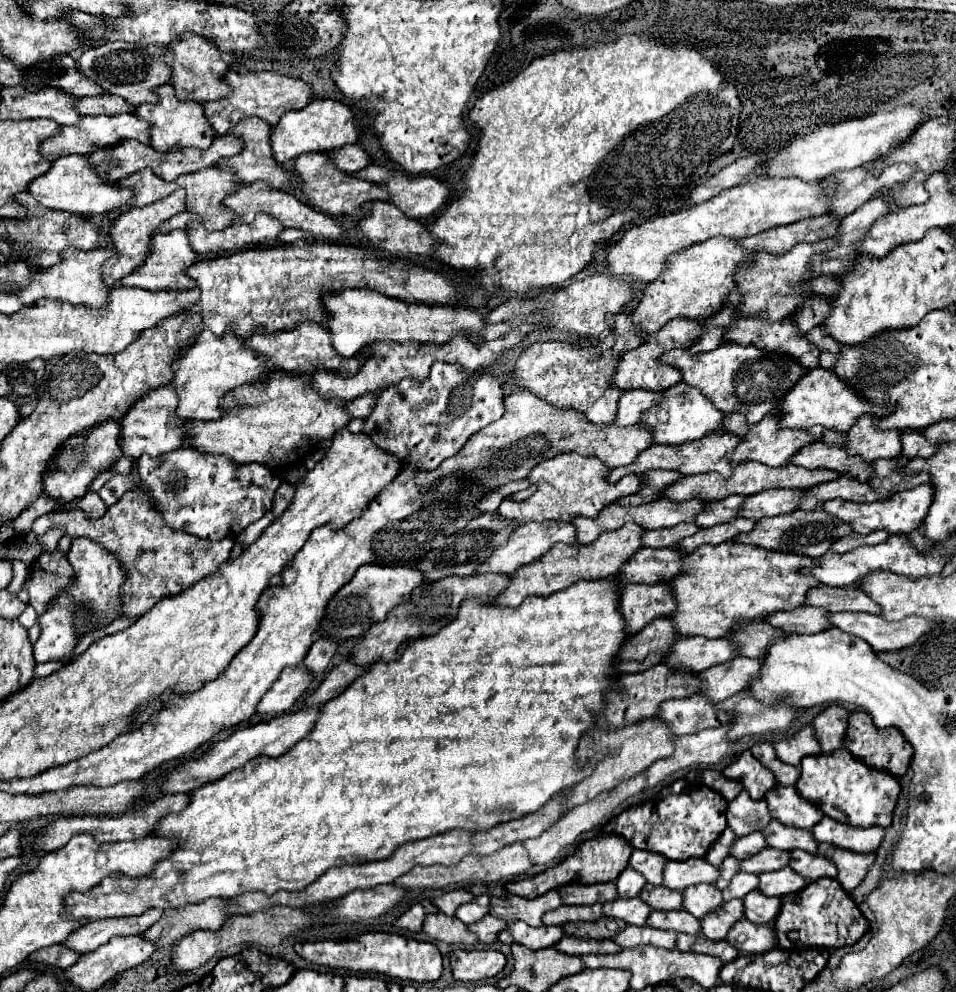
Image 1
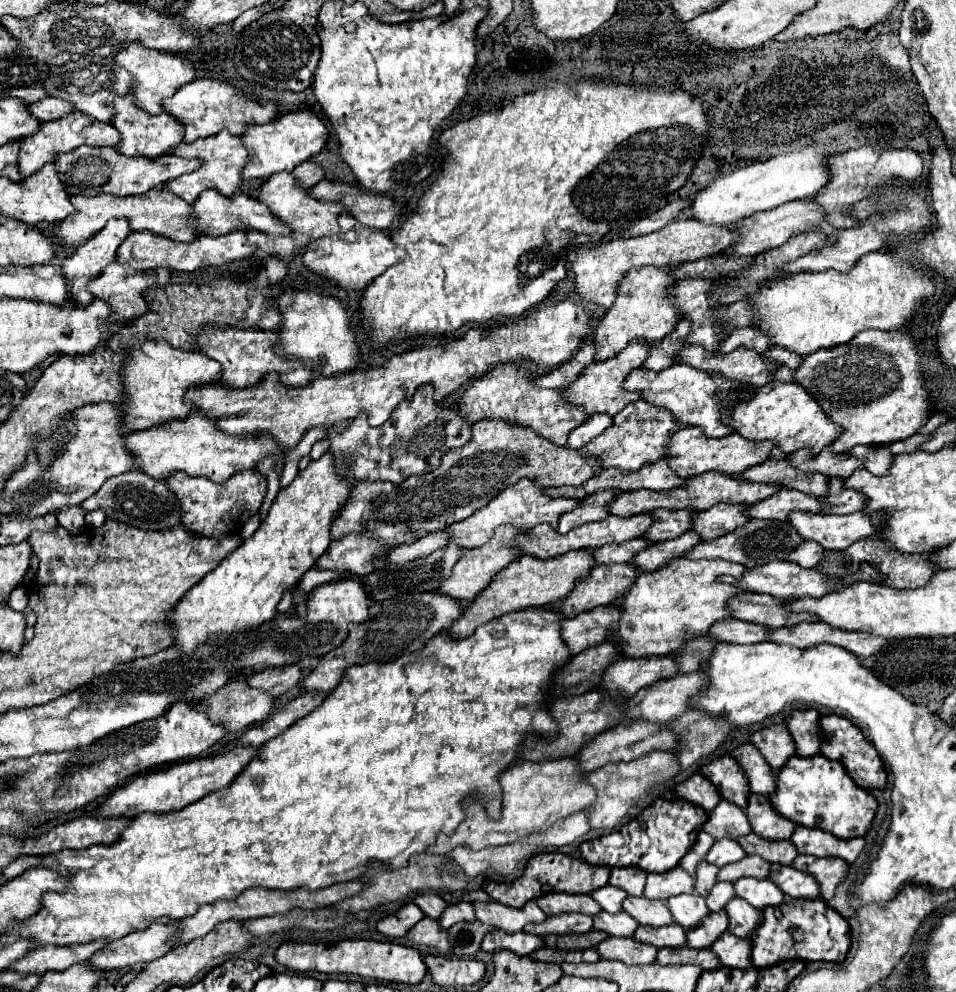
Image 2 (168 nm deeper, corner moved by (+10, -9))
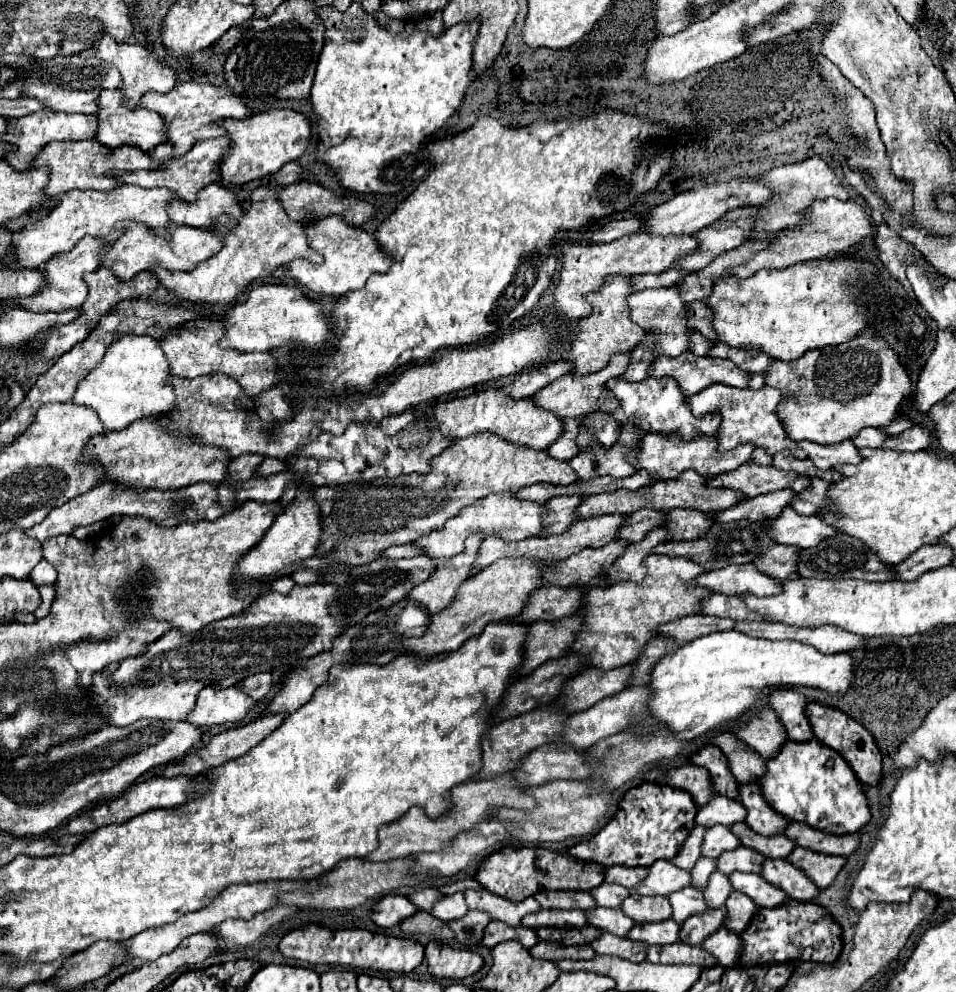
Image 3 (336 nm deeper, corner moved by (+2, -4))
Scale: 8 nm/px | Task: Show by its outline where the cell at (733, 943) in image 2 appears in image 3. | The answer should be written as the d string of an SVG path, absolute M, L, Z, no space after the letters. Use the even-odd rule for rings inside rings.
M719 927L719 931L711 933L701 945L705 951L711 951L711 955L715 955L721 967L735 967L739 961L741 937L725 927Z

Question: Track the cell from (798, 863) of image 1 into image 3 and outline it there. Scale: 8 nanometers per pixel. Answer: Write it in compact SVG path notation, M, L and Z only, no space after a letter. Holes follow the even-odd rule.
M765 859L761 877L767 883L783 889L795 901L811 901L819 893L811 879L807 879L807 875L803 875L787 859Z

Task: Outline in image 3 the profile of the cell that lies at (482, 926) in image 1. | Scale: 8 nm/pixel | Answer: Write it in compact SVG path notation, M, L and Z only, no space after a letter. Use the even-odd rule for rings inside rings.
M467 911L463 919L455 919L447 923L455 933L455 939L461 945L479 945L483 937L483 929L489 923L489 915L485 911Z

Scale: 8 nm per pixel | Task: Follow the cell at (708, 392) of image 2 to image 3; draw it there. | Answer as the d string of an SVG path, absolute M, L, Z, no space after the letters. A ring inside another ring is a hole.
M669 377L663 379L643 379L637 383L627 383L621 379L609 379L605 383L605 387L621 401L621 415L629 421L633 421L637 427L641 427L641 431L645 433L663 433L663 435L671 435L671 433L679 433L681 439L691 441L699 435L715 435L721 423L721 417L717 413L707 415L703 419L695 419L689 405L687 405L687 395L683 395L677 387L677 383Z

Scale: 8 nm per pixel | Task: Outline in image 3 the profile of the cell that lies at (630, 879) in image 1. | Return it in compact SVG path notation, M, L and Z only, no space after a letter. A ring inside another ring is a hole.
M601 883L599 887L589 891L599 907L619 907L621 901L629 895L629 891L621 885L611 885L611 883Z

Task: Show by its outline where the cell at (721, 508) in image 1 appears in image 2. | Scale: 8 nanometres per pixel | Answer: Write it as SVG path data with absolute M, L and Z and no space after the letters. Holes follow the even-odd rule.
M685 508L685 510L655 510L651 512L653 516L653 526L647 530L647 538L649 540L673 540L679 538L681 534L685 534L687 530L691 530L691 516L695 516L697 510L693 508Z

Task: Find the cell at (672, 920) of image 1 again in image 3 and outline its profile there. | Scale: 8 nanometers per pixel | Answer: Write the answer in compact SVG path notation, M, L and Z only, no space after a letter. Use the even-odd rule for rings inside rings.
M665 919L659 923L639 923L633 925L627 933L627 939L631 941L643 941L647 945L667 945L675 943L679 935L679 923L673 919Z

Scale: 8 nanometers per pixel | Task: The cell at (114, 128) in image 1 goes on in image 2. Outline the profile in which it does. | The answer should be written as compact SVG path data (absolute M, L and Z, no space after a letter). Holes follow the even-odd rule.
M73 112L65 118L45 122L41 130L33 136L27 136L21 140L21 152L19 152L19 170L23 176L31 176L37 170L41 170L47 162L53 162L59 152L71 152L79 146L115 146L119 142L119 132L115 132L113 124L95 120L83 112Z

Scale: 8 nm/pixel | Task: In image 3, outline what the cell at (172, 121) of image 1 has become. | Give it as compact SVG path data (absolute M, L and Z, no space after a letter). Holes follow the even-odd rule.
M103 89L99 95L99 111L95 113L99 125L95 131L95 141L103 143L105 147L121 147L121 145L131 145L139 147L143 151L151 151L159 143L165 143L165 123L161 115L149 109L125 109L121 105L121 97L109 89Z

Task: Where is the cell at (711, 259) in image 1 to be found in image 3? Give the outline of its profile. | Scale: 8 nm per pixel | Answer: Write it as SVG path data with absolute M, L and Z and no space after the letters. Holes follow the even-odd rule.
M607 277L603 287L599 291L593 291L587 295L587 303L591 305L591 315L583 317L579 321L579 333L571 341L571 349L567 353L567 361L573 363L573 373L575 375L591 375L599 369L603 369L611 355L615 353L629 353L641 339L645 337L645 331L641 327L635 327L629 319L629 309L627 309L627 295L631 295L629 287L631 277Z

